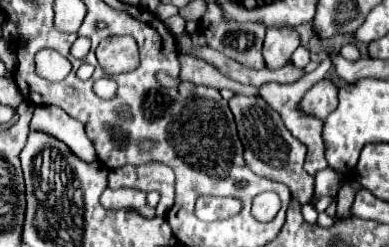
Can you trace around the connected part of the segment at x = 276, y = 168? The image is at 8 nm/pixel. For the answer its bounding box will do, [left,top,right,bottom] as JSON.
[229,94,315,204]

